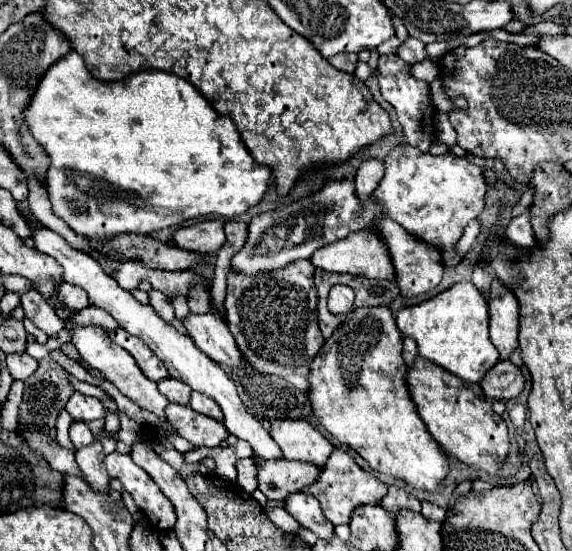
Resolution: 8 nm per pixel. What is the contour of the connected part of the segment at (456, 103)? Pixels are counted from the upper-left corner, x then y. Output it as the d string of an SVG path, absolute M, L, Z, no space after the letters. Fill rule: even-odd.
M437 77L429 87L431 87L431 101L433 101L433 105L435 105L437 111L449 115L453 109L461 109L461 111L467 109L469 103L467 103L465 97L449 97L445 93L445 85L443 85L441 77Z

